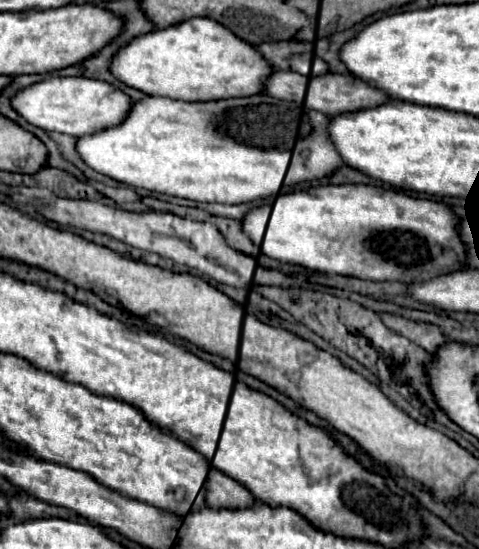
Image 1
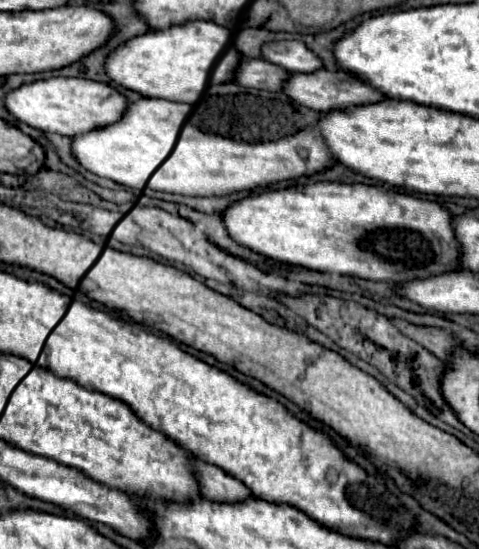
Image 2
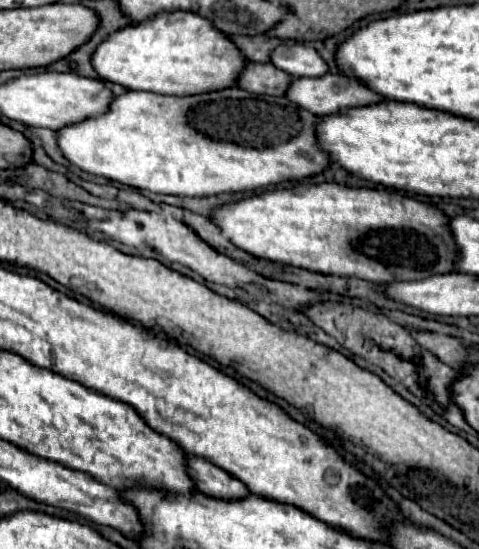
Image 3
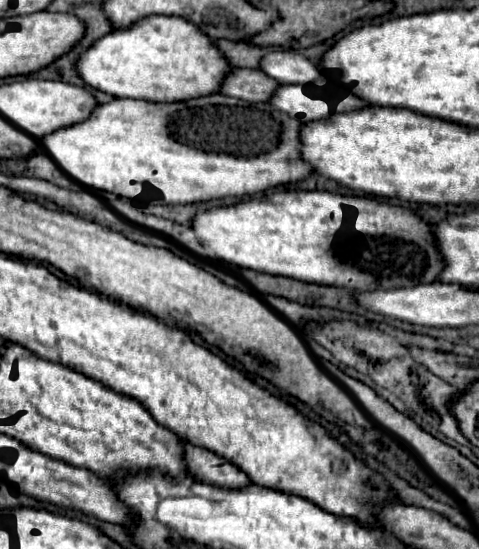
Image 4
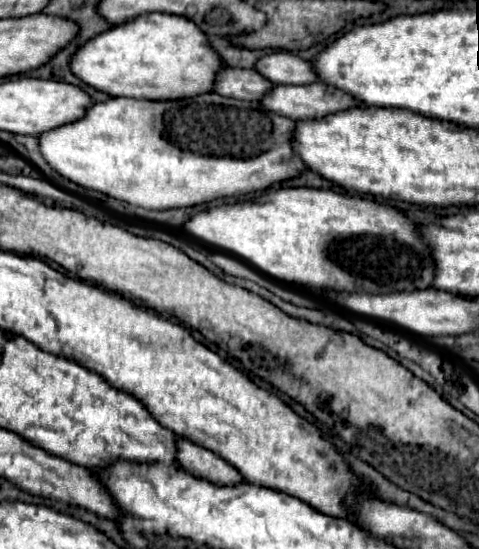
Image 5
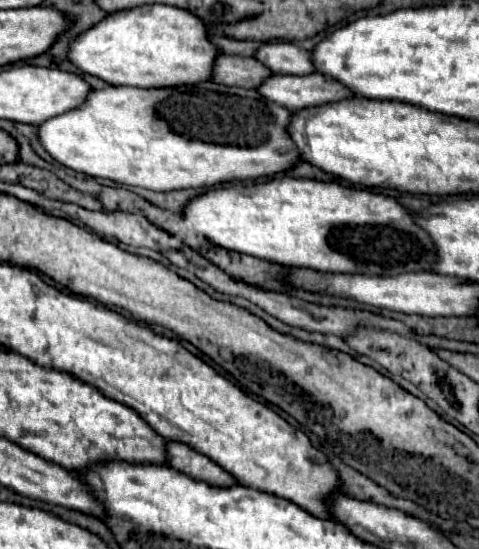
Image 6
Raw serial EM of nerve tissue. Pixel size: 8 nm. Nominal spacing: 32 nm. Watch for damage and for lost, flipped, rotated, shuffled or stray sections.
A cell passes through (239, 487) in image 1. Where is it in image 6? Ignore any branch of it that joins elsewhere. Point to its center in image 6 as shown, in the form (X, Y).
(199, 467)

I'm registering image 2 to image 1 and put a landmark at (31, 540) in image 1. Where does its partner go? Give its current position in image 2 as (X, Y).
(20, 535)

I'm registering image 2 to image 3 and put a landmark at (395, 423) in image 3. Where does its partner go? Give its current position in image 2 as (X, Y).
(393, 422)

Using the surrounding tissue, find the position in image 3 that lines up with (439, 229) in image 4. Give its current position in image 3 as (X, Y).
(446, 221)

